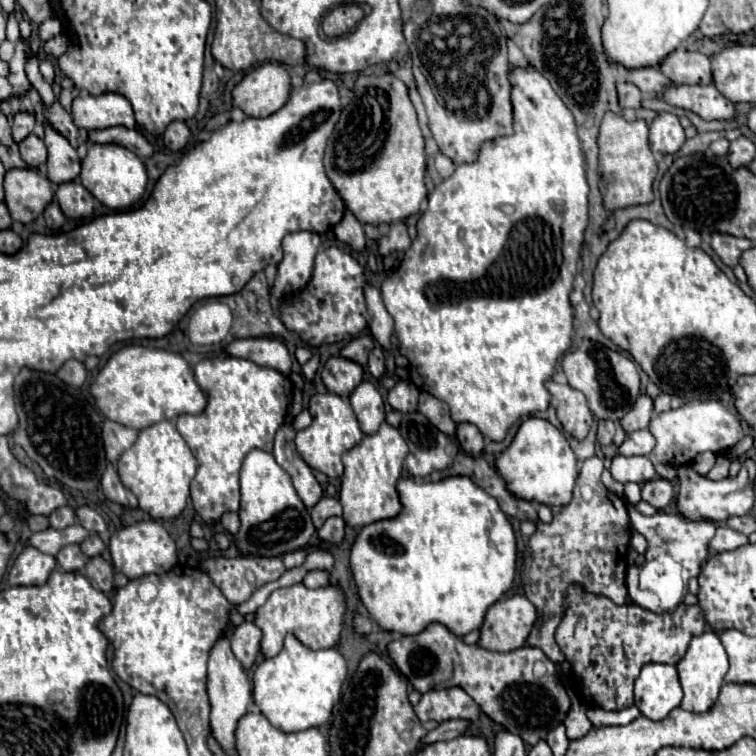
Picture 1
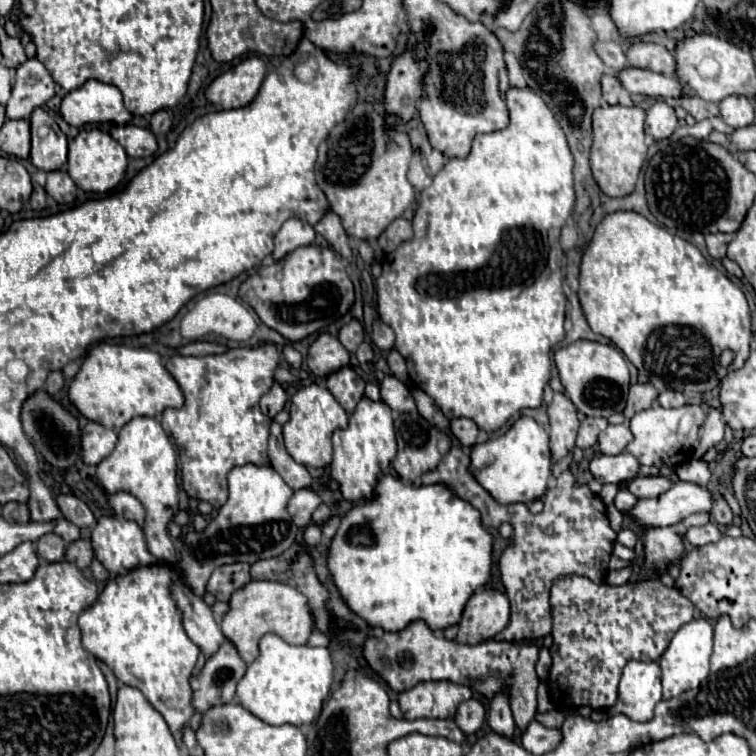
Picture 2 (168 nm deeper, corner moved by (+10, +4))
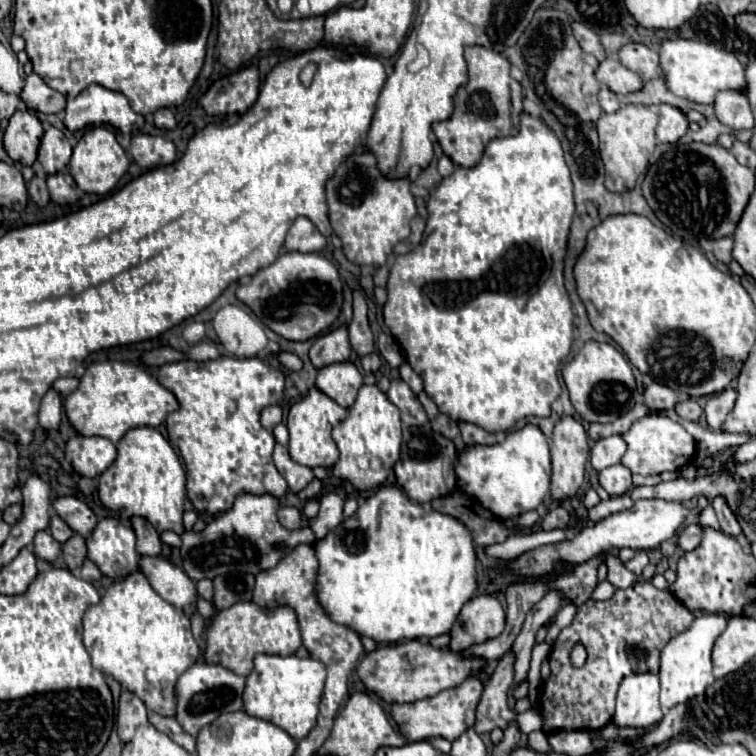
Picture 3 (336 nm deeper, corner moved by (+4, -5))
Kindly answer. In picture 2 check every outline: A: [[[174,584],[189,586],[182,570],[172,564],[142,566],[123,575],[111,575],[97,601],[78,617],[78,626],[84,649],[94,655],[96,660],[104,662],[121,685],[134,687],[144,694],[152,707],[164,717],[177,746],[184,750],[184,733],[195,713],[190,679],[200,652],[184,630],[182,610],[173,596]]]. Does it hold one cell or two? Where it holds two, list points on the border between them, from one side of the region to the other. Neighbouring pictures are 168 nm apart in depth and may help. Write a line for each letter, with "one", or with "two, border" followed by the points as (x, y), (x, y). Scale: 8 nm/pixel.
A: one

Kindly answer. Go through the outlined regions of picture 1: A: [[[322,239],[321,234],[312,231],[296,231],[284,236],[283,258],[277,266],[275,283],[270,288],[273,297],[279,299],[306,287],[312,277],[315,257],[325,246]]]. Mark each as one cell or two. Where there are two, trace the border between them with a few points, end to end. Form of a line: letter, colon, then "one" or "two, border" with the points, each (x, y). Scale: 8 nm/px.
A: one

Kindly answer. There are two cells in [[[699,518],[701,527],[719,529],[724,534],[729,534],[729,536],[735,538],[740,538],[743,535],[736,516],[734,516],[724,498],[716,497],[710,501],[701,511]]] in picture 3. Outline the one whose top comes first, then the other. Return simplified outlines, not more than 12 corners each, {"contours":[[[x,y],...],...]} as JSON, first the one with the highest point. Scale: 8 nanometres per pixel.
{"contours":[[[716,497],[710,502],[719,522],[719,530],[735,538],[742,528],[726,500]],[[711,502],[701,511],[701,527],[719,529]]]}

